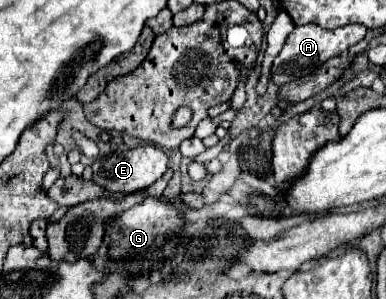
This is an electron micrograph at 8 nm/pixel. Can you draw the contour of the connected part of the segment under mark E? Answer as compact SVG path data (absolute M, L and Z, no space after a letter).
M138 144L134 148L126 148L126 146L116 146L112 152L108 154L100 154L94 164L94 182L98 186L102 186L108 192L134 192L134 190L142 190L148 188L150 184L154 184L168 168L168 158L166 154L152 144Z

